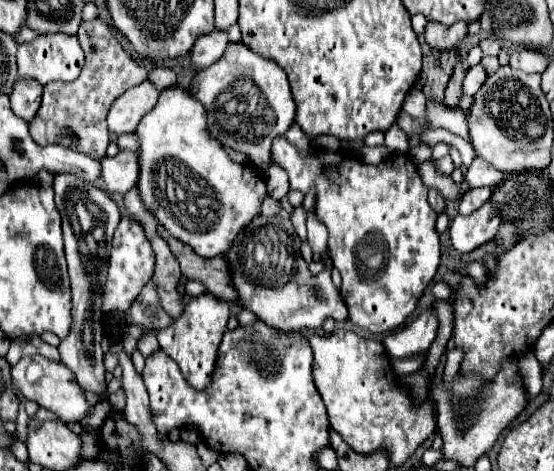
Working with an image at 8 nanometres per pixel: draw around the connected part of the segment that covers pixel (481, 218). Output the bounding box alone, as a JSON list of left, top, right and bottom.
[449,201,501,253]

